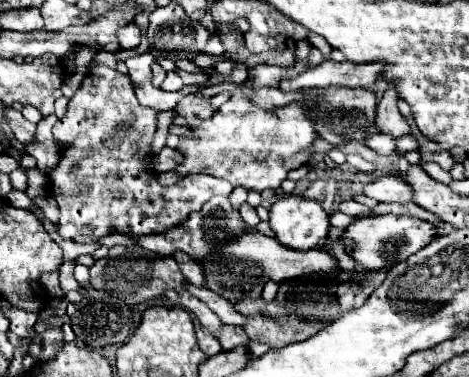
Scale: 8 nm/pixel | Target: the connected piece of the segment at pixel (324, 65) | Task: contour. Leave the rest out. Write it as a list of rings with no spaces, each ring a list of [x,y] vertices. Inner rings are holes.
[[[322,61],[316,67],[310,67],[308,71],[300,73],[294,79],[282,79],[278,83],[280,91],[302,91],[312,87],[330,87],[330,85],[342,85],[342,87],[370,87],[378,75],[380,75],[380,63],[336,63],[336,61]]]

